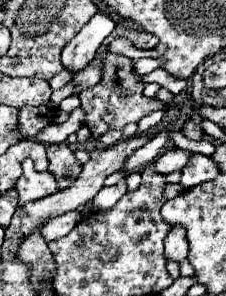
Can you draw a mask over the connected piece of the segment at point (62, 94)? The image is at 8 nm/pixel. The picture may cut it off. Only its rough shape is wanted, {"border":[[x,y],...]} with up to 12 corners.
{"border":[[95,59],[75,73],[63,89],[53,91],[59,105],[69,95],[79,95],[101,81],[103,61]]}

